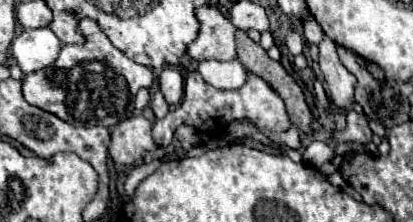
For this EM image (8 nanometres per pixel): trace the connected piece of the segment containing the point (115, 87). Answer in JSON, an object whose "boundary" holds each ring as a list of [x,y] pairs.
{"boundary":[[[83,20],[81,32],[87,36],[85,44],[65,44],[51,66],[23,78],[23,96],[29,104],[55,114],[73,126],[109,128],[129,116],[137,90],[153,84],[153,72],[117,50],[95,22]]]}

